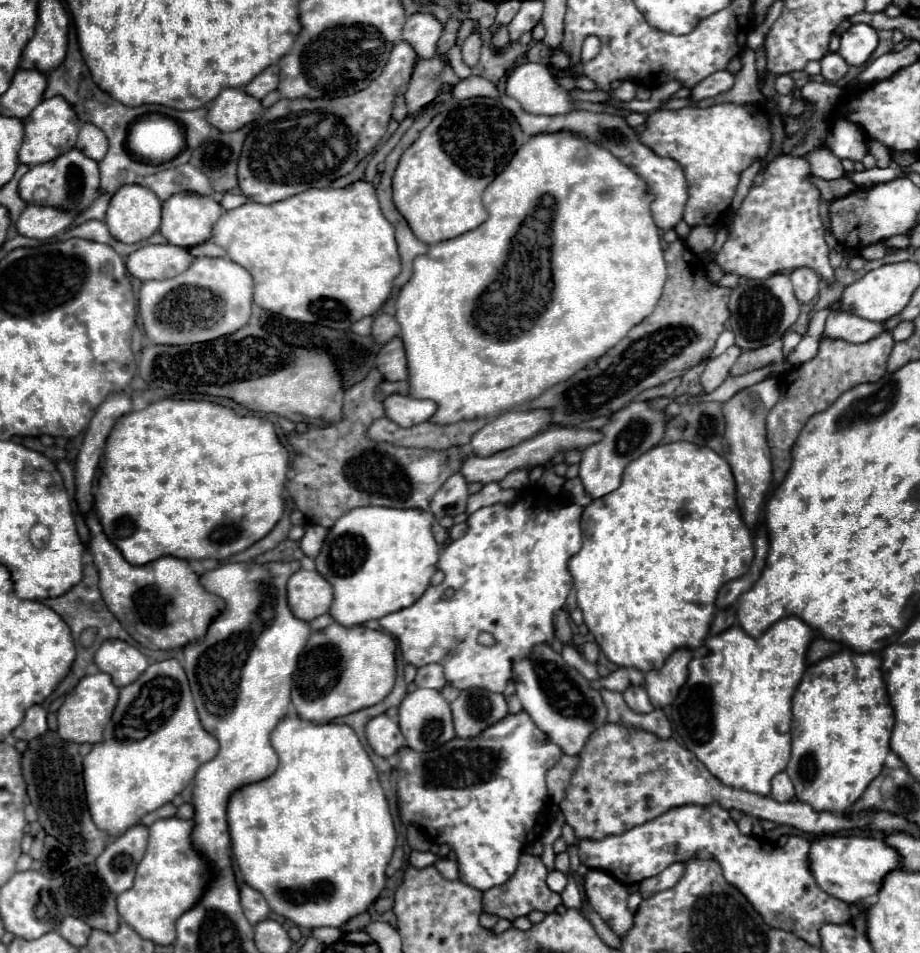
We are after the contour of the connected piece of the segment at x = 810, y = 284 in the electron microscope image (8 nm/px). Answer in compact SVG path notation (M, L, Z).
M795 269L789 277L791 277L793 287L795 287L795 297L801 303L809 303L817 297L819 277L815 275L813 269Z

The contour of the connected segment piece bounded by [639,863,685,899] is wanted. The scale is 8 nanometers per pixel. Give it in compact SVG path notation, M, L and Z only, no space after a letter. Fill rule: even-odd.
M673 863L673 865L669 865L663 873L655 875L655 877L649 877L649 879L643 879L643 881L639 883L639 893L641 893L641 897L643 897L643 899L649 899L649 897L655 895L655 893L661 893L661 891L665 891L665 889L671 889L671 887L679 881L679 877L683 875L683 871L685 871L685 865L683 865L683 863Z

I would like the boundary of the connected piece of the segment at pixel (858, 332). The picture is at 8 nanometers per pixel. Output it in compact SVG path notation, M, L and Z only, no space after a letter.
M831 311L825 323L825 339L843 339L849 343L865 343L883 331L883 323L873 323L851 313Z

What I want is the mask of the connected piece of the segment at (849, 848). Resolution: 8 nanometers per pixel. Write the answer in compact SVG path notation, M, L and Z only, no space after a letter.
M823 837L811 843L809 853L811 873L817 885L847 903L857 903L869 899L881 891L887 873L901 869L901 855L895 847L887 845L883 839L873 837Z

